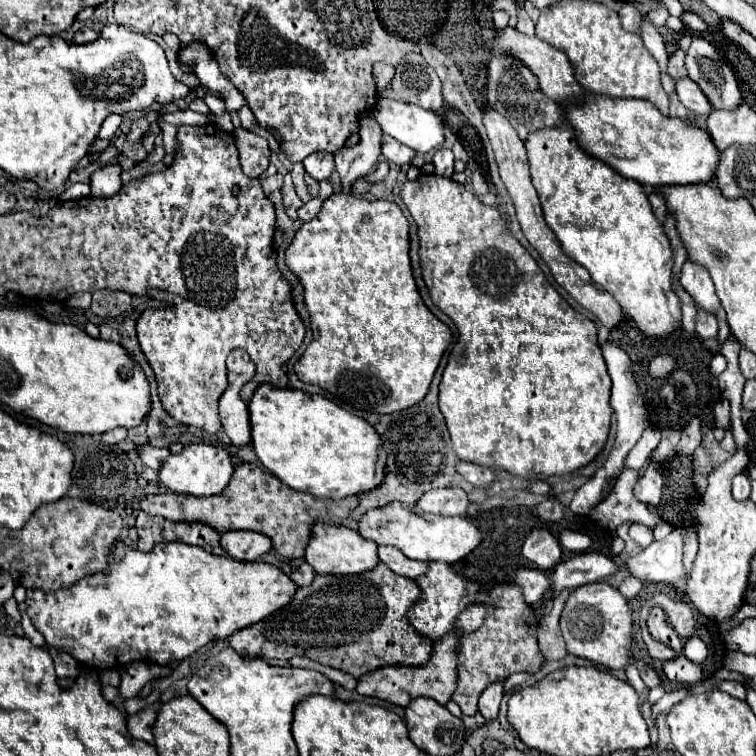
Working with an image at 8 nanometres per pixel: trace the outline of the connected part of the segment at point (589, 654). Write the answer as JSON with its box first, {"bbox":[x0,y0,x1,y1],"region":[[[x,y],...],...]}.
{"bbox":[560,583,632,669],"region":[[[588,583],[576,587],[562,611],[560,629],[568,653],[586,657],[608,669],[626,669],[632,661],[632,613],[626,597],[608,583]]]}

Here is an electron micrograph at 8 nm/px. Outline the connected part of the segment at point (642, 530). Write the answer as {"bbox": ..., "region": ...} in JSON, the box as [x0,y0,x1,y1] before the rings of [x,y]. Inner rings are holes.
{"bbox":[628,523,654,547],"region":[[[630,523],[630,529],[628,529],[628,535],[638,543],[638,547],[646,547],[646,541],[654,541],[652,539],[652,533],[644,527],[644,525],[640,525],[640,523]]]}

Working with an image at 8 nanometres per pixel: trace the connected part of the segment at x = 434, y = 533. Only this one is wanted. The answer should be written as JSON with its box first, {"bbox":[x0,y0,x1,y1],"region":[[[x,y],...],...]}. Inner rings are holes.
{"bbox":[358,501,482,563],"region":[[[398,501],[364,513],[358,523],[358,533],[376,545],[392,545],[400,549],[408,559],[444,563],[456,563],[464,559],[482,541],[482,533],[466,517],[440,517],[430,513],[416,515],[416,511],[400,505]]]}

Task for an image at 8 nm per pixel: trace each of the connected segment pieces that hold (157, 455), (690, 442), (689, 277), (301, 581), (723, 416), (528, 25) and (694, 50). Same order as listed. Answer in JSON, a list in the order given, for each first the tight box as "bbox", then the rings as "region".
[{"bbox":[138,443,170,469],"region":[[[150,443],[140,445],[138,453],[140,453],[144,465],[146,465],[146,467],[152,467],[152,469],[160,469],[160,465],[162,465],[162,463],[168,459],[168,455],[170,455],[168,449],[158,449],[158,447],[152,447]]]},{"bbox":[677,416,701,456],"region":[[[694,416],[685,428],[682,429],[681,439],[677,445],[677,453],[684,456],[692,456],[695,449],[701,444],[701,420]]]},{"bbox":[680,261,720,315],"region":[[[686,261],[684,267],[682,267],[680,283],[690,293],[690,297],[694,299],[694,303],[700,309],[704,309],[710,315],[718,315],[720,299],[714,291],[712,279],[710,279],[710,275],[704,267],[698,267],[698,265],[692,265],[690,261]]]},{"bbox":[290,561,314,587],"region":[[[302,561],[302,563],[296,567],[296,571],[290,575],[290,579],[296,581],[300,587],[306,587],[306,585],[310,585],[312,579],[314,579],[314,569],[312,569],[306,561]]]},{"bbox":[714,399,730,429],"region":[[[722,399],[722,401],[714,407],[714,421],[716,421],[718,427],[730,429],[730,405],[728,405],[728,399]]]},{"bbox":[516,11,534,35],"region":[[[522,11],[520,15],[518,15],[518,23],[516,23],[516,29],[520,31],[520,33],[526,33],[526,35],[534,35],[534,23],[532,23],[532,19]]]},{"bbox":[686,37,742,109],"region":[[[692,37],[686,55],[688,77],[700,85],[714,109],[734,109],[742,103],[738,81],[718,49],[704,37]]]}]

